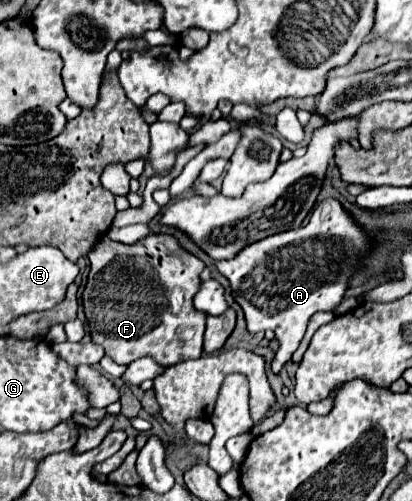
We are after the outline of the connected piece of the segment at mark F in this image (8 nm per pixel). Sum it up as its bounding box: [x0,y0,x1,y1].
[83,234,207,366]

